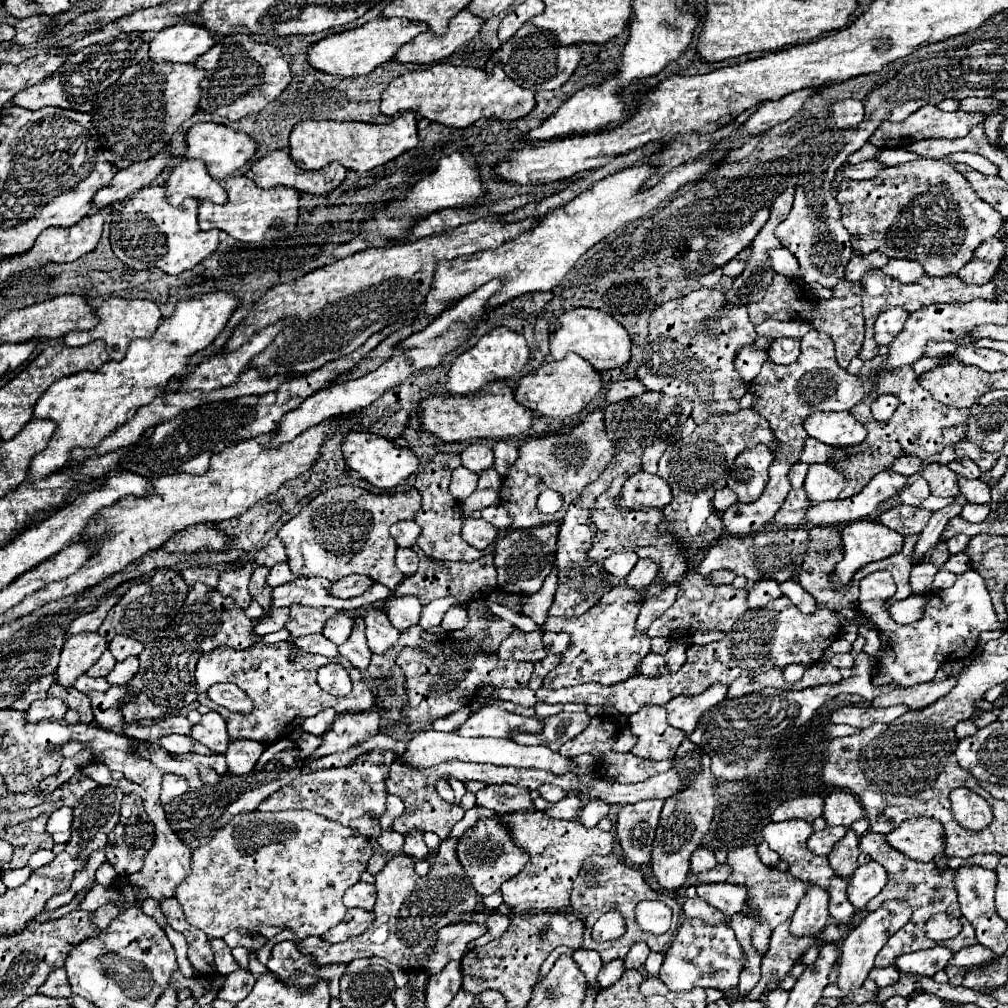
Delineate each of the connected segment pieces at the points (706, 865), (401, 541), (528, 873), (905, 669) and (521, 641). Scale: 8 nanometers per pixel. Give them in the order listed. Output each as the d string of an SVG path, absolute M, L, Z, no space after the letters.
M700 845L694 853L692 853L692 873L698 875L700 871L708 871L716 865L716 857L714 851L710 851L708 847Z
M410 519L408 521L398 521L390 527L390 535L398 543L398 547L410 547L410 545L416 543L416 539L420 535L420 527Z
M536 807L508 813L502 817L510 825L514 843L530 855L530 861L522 869L522 875L516 875L501 886L503 901L512 909L512 913L524 911L562 911L570 905L570 889L576 879L582 861L590 855L608 855L614 849L614 835L602 831L600 827L584 827L578 819L564 821L548 817Z
M876 571L860 581L860 611L878 625L882 641L884 675L872 677L878 685L912 687L934 679L936 669L946 661L960 661L972 655L982 631L1004 631L1006 625L998 621L984 579L976 571L964 571L950 589L932 593L924 617L912 625L898 625L892 621L884 601L894 597L896 584L888 571Z
M514 629L508 639L502 641L498 649L500 659L514 659L514 661L540 661L546 655L546 647L542 643L542 631L536 629L532 633L524 633Z

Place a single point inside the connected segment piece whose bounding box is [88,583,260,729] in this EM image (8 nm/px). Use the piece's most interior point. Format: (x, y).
(164, 684)

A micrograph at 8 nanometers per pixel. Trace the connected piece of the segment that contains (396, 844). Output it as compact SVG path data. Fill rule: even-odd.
M382 829L382 835L378 835L378 839L376 839L378 843L380 843L380 847L386 851L386 847L394 847L394 853L398 853L400 849L402 849L402 845L404 845L404 837L400 835L400 833L396 833L396 831L386 831L386 829Z

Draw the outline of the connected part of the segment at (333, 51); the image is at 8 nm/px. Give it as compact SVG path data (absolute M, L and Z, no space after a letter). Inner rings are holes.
M372 19L356 29L328 35L320 39L318 43L310 45L306 51L306 61L316 69L324 71L328 75L338 75L338 77L358 77L358 75L368 75L374 71L378 65L386 63L392 59L392 55L410 39L414 39L418 33L426 31L428 27L424 23L408 21L408 19Z

